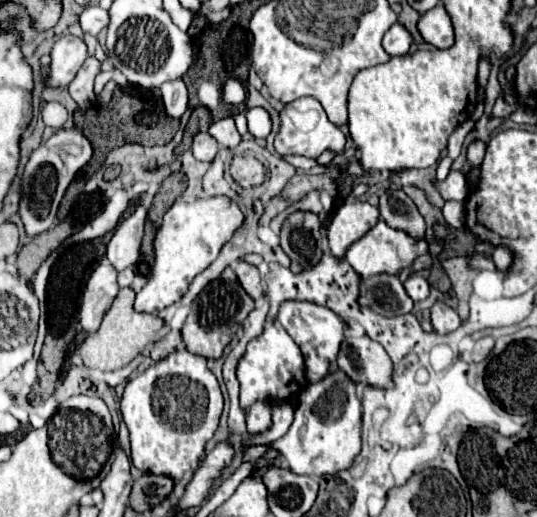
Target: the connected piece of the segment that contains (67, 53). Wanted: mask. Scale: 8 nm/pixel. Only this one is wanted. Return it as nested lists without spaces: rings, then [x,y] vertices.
[[[62,36],[54,42],[52,52],[50,52],[50,76],[48,76],[48,86],[50,88],[60,88],[68,86],[70,80],[74,80],[76,72],[86,60],[86,44],[82,38],[76,36]]]

